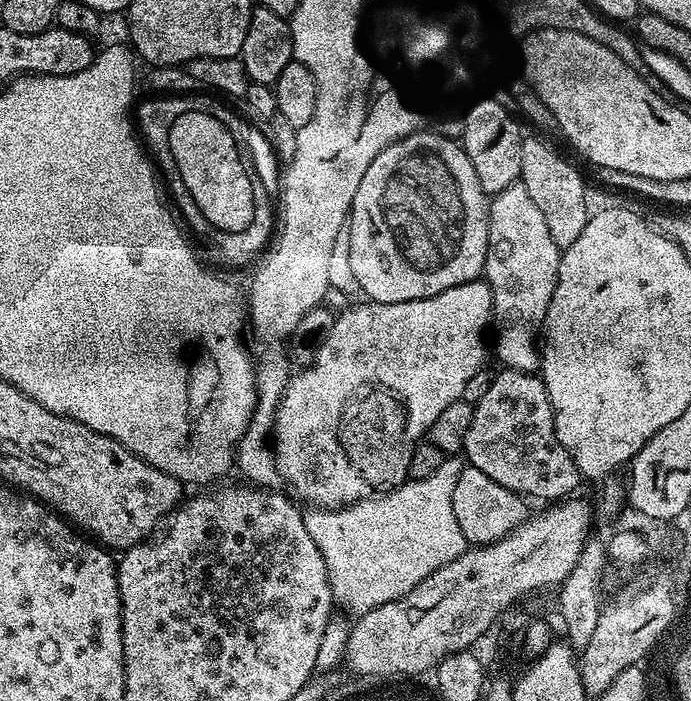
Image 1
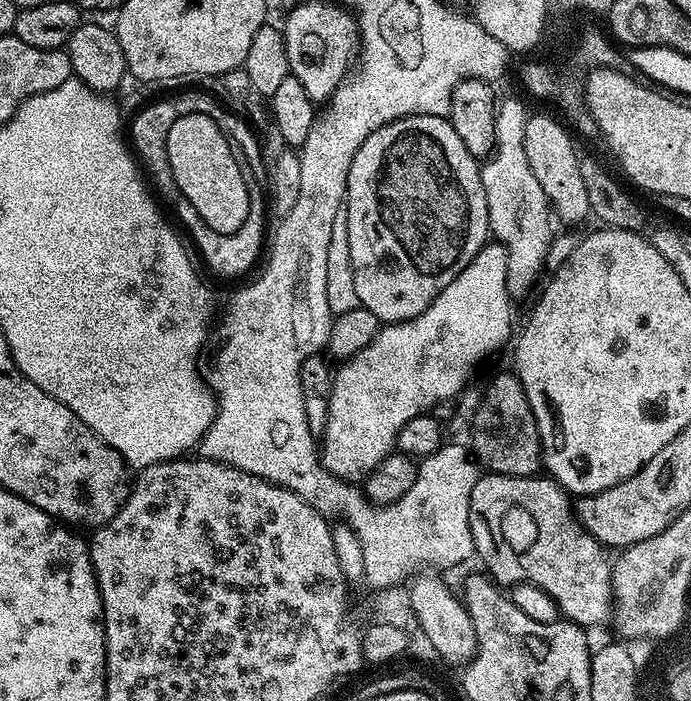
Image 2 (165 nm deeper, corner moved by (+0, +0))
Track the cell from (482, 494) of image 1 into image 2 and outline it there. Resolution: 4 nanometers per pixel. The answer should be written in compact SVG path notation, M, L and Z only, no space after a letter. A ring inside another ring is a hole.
M488 472L487 474L477 475L474 482L474 490L470 492L470 534L474 538L474 546L476 547L475 555L480 556L480 560L485 564L487 575L491 576L500 586L513 586L520 583L530 583L536 587L540 587L542 591L550 596L555 604L555 611L559 613L563 619L571 620L572 623L580 625L585 630L591 630L595 624L608 624L610 617L614 611L614 601L612 599L612 565L610 563L609 553L604 545L598 543L593 536L580 525L576 518L573 501L570 499L569 493L565 492L555 480L551 478L543 478L540 480L539 475L534 476L507 476L506 474L498 474L497 472Z

